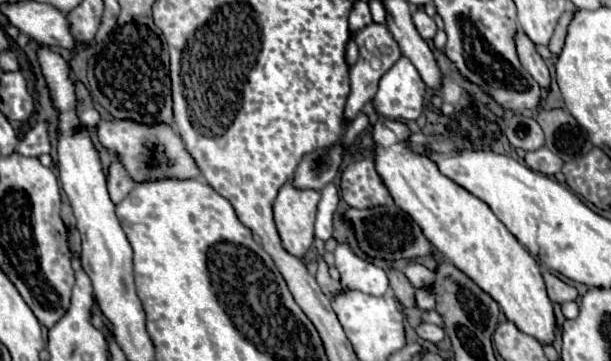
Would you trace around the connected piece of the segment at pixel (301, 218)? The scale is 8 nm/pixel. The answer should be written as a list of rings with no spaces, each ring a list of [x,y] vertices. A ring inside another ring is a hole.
[[[288,179],[274,201],[274,221],[284,249],[302,259],[314,241],[314,217],[320,191],[296,191]]]

